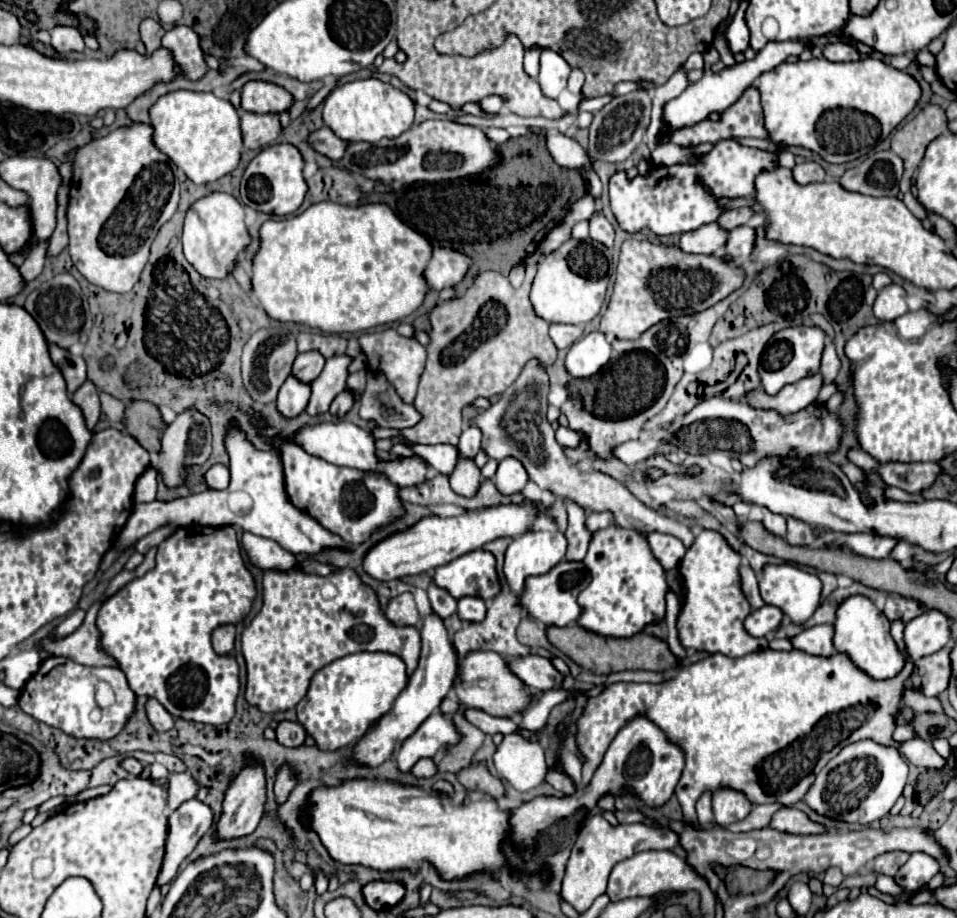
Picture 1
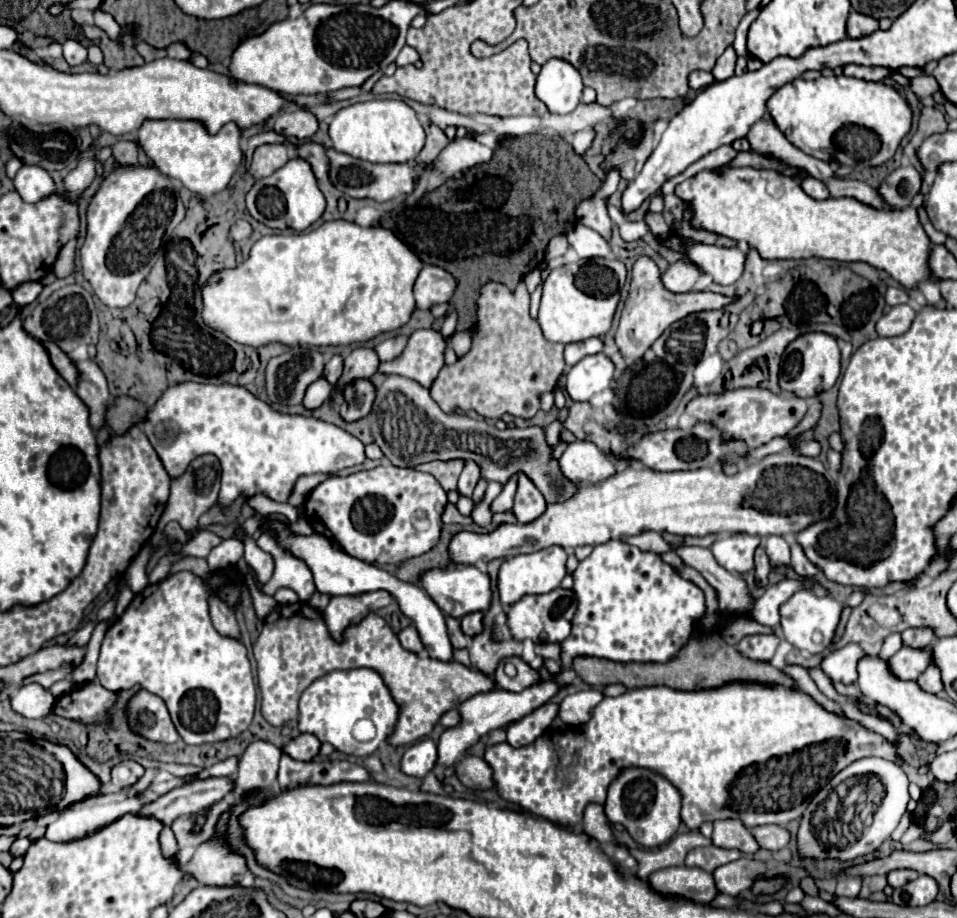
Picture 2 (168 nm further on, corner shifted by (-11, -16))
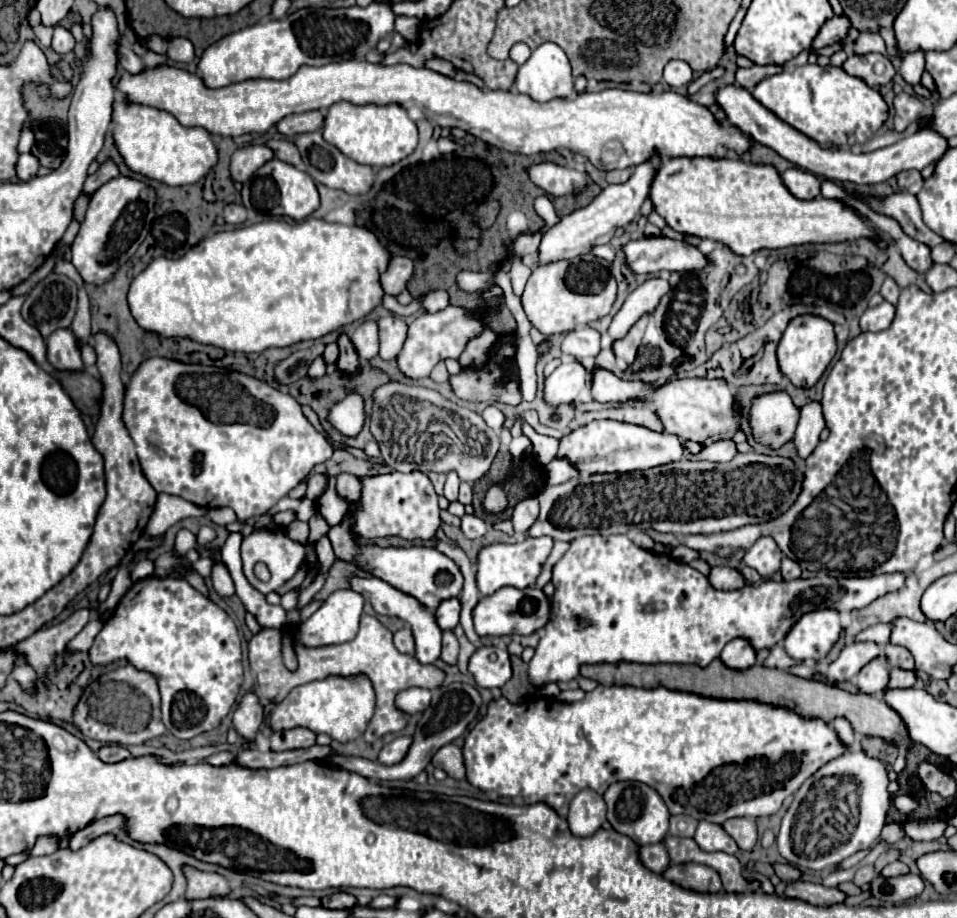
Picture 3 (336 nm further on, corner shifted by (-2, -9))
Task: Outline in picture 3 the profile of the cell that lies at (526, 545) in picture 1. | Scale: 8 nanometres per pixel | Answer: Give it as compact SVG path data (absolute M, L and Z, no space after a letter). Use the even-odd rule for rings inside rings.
M527 537L519 543L513 545L489 545L479 553L479 563L477 563L477 589L481 595L493 595L501 587L517 587L525 589L537 583L537 577L541 573L543 563L547 561L549 553L553 549L553 539L551 537Z

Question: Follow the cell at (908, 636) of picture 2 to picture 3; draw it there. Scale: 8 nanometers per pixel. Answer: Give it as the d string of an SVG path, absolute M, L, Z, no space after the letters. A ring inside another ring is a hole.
M887 643L885 645L885 655L891 663L891 667L901 667L901 669L915 669L913 665L913 657L909 653L909 649L901 647L901 645L893 645L893 643Z

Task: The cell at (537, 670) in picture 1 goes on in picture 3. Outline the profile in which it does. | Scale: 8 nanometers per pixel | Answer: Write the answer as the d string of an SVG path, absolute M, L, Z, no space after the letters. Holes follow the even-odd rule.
M481 645L471 655L469 671L473 673L477 685L487 689L503 687L513 675L511 659L505 647L485 647L485 645Z

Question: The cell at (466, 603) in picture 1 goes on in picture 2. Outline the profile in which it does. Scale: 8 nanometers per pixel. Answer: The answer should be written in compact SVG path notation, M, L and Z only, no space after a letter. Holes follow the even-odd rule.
M470 612L466 616L460 618L460 628L466 636L476 636L478 632L482 632L482 612Z

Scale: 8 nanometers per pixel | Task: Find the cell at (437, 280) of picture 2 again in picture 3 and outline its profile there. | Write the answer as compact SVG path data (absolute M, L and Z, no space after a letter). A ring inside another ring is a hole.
M393 257L387 273L383 273L383 291L393 297L401 295L401 291L405 291L407 283L413 279L413 273L415 267L409 257Z

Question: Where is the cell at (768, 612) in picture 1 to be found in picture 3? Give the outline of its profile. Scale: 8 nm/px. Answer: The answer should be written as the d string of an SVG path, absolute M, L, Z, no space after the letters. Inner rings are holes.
M737 637L723 647L721 661L731 669L747 669L747 667L755 665L757 651L753 649L753 645L747 639Z

